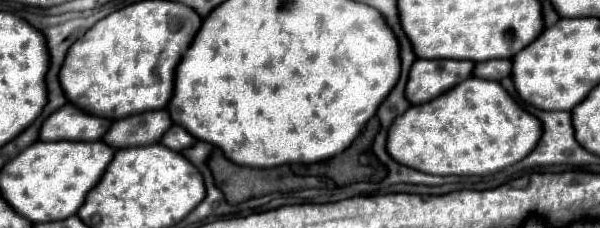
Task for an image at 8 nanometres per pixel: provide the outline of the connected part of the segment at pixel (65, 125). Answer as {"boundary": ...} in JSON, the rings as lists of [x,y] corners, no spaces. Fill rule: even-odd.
{"boundary":[[[67,103],[55,113],[51,113],[39,131],[39,141],[53,141],[53,139],[101,139],[101,135],[109,129],[111,121],[89,115],[75,105]]]}

